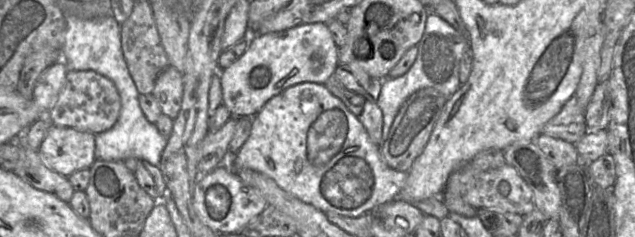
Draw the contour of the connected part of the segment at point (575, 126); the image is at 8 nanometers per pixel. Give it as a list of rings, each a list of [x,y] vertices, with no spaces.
[[[575,95],[541,129],[541,134],[562,139],[571,144],[575,144],[587,132],[585,110],[580,107]]]

